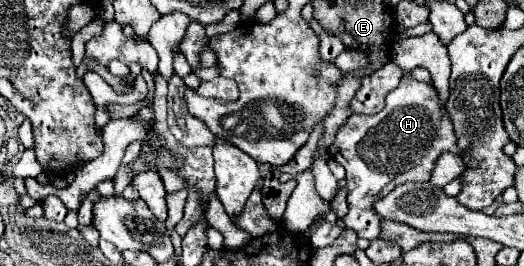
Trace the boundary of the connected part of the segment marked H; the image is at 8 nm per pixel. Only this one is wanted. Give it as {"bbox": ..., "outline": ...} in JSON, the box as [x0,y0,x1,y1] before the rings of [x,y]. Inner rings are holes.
{"bbox":[328,73,460,241],"outline":[[[406,73],[400,85],[386,95],[386,107],[380,113],[348,117],[328,149],[328,155],[346,169],[350,211],[342,219],[344,227],[368,241],[376,239],[382,231],[382,217],[376,213],[374,203],[386,197],[396,185],[428,181],[436,159],[446,151],[460,155],[452,123],[448,121],[448,113],[440,109],[436,89],[414,81],[412,75]]]}

